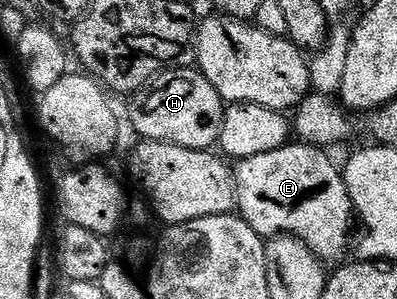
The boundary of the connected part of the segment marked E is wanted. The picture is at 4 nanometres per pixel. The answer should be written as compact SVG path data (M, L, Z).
M290 144L282 150L275 152L263 152L259 156L251 156L250 158L240 159L235 166L235 177L237 179L237 205L240 217L244 218L245 223L251 228L255 228L255 232L260 234L262 238L268 240L278 234L287 234L298 238L303 244L307 244L307 248L311 248L311 252L316 258L321 259L322 263L330 264L336 258L341 258L345 254L345 249L350 249L351 238L349 242L349 225L355 222L355 211L353 201L347 192L347 184L345 183L342 171L336 166L331 159L328 158L326 151L319 146L311 146L308 144Z

